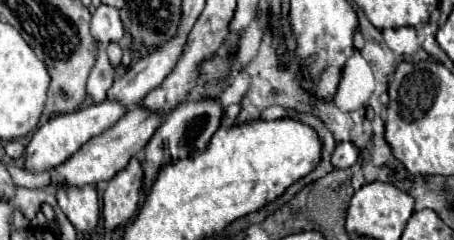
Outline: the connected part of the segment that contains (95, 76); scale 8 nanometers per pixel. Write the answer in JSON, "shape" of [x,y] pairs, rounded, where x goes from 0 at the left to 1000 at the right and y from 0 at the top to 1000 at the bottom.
{"shape":[[[216,179],[216,254],[194,321],[194,396],[207,429],[220,429],[233,413],[233,379],[251,346],[251,288],[233,238],[233,188]]]}

